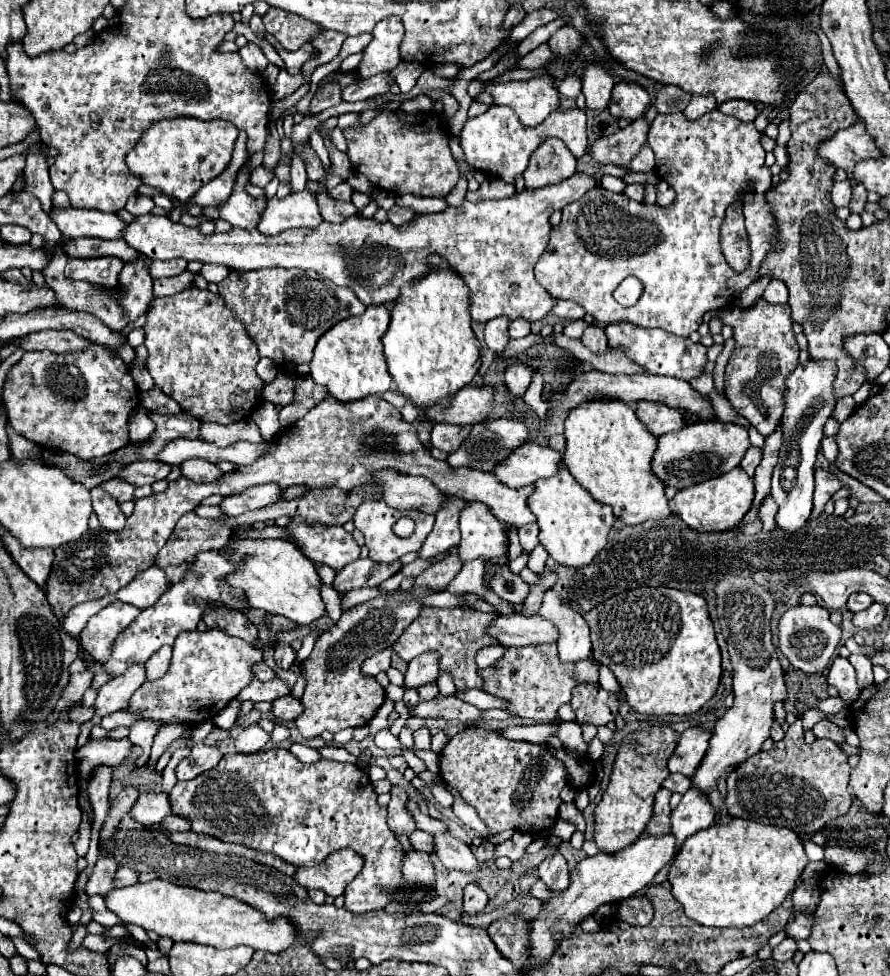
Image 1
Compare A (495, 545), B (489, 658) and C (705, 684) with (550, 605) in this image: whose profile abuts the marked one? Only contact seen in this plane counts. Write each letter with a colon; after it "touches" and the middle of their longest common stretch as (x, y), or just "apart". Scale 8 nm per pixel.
A: apart
B: apart
C: touches (589, 634)

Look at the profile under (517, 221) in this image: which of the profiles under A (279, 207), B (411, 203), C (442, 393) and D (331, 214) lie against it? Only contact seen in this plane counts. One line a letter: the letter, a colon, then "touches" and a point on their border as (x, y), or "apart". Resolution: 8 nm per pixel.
A: touches (289, 229)
B: touches (433, 212)
C: touches (448, 269)
D: touches (340, 222)

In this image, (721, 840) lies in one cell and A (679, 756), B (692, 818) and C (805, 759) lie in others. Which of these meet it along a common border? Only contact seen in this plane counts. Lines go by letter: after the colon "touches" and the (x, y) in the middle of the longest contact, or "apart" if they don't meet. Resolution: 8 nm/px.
A: apart
B: touches (696, 832)
C: touches (770, 825)

